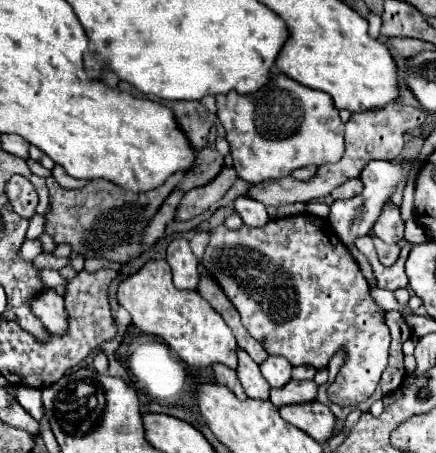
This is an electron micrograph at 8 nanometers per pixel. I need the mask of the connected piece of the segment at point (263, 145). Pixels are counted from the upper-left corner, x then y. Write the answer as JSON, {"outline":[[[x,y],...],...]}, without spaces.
{"outline":[[[274,73],[260,91],[250,95],[236,95],[236,93],[216,95],[216,107],[218,107],[216,117],[226,129],[226,141],[230,143],[234,169],[240,179],[246,179],[252,185],[264,179],[288,177],[298,167],[334,163],[344,153],[344,123],[338,115],[336,105],[332,105],[328,93],[304,87],[294,79],[286,77],[284,73]]]}

